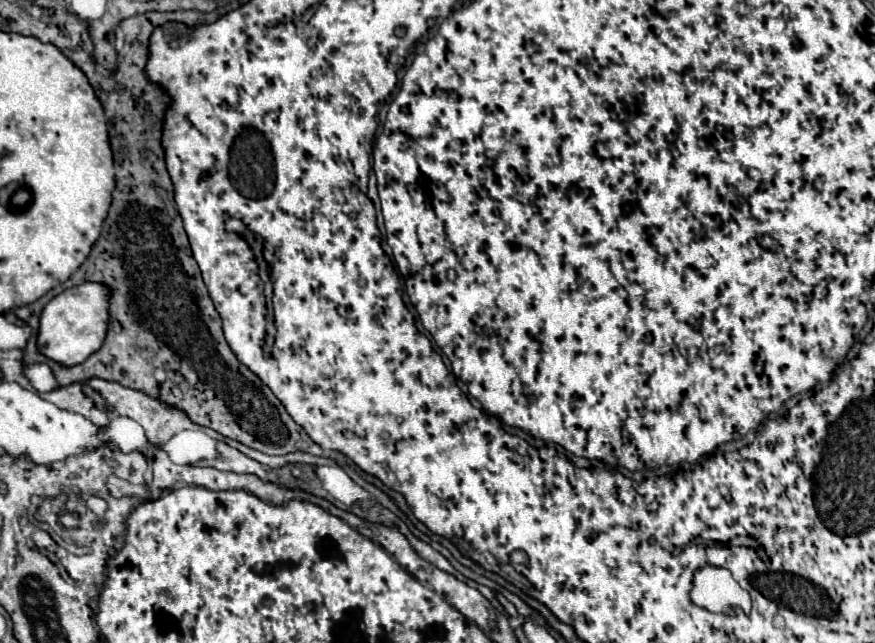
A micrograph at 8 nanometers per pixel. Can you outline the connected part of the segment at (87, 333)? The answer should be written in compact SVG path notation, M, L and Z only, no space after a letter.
M84 282L52 298L40 316L38 350L50 360L60 362L64 366L74 366L84 362L84 358L100 350L100 346L106 340L108 320L110 320L108 312L110 298L112 290L100 282Z

